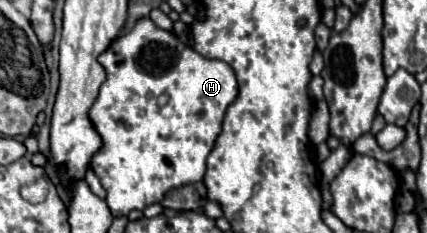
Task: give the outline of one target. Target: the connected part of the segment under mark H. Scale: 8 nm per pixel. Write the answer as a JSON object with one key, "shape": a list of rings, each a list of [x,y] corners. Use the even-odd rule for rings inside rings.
{"shape":[[[150,17],[138,19],[136,25],[134,25],[130,31],[120,33],[120,35],[110,43],[110,47],[98,57],[98,61],[100,61],[100,65],[102,65],[104,71],[106,71],[106,81],[104,81],[102,87],[100,87],[98,99],[96,99],[94,105],[88,109],[88,119],[92,121],[94,129],[98,131],[100,139],[102,139],[102,147],[92,155],[90,167],[92,167],[92,171],[96,173],[96,177],[100,179],[102,187],[106,189],[106,203],[108,203],[112,215],[114,215],[114,217],[126,217],[126,215],[128,215],[130,211],[134,211],[134,209],[140,209],[140,211],[142,211],[144,207],[148,207],[148,205],[152,205],[152,203],[160,203],[160,201],[164,199],[164,195],[166,195],[170,189],[178,189],[178,187],[184,187],[184,185],[190,185],[190,183],[198,183],[198,181],[204,177],[204,173],[206,173],[206,157],[208,157],[208,153],[210,153],[212,147],[214,147],[214,139],[218,137],[218,131],[220,131],[220,127],[222,127],[222,119],[224,119],[226,107],[228,107],[228,105],[236,99],[236,95],[238,95],[238,81],[236,81],[236,75],[234,75],[234,71],[232,71],[232,67],[230,67],[228,63],[218,61],[218,59],[206,59],[206,57],[198,55],[192,47],[184,45],[172,31],[166,31],[166,29],[156,27],[156,25],[152,23]],[[164,91],[170,95],[170,101],[168,101],[164,107],[160,107],[160,105],[156,103],[156,99],[158,99],[158,95],[164,93]]]}

